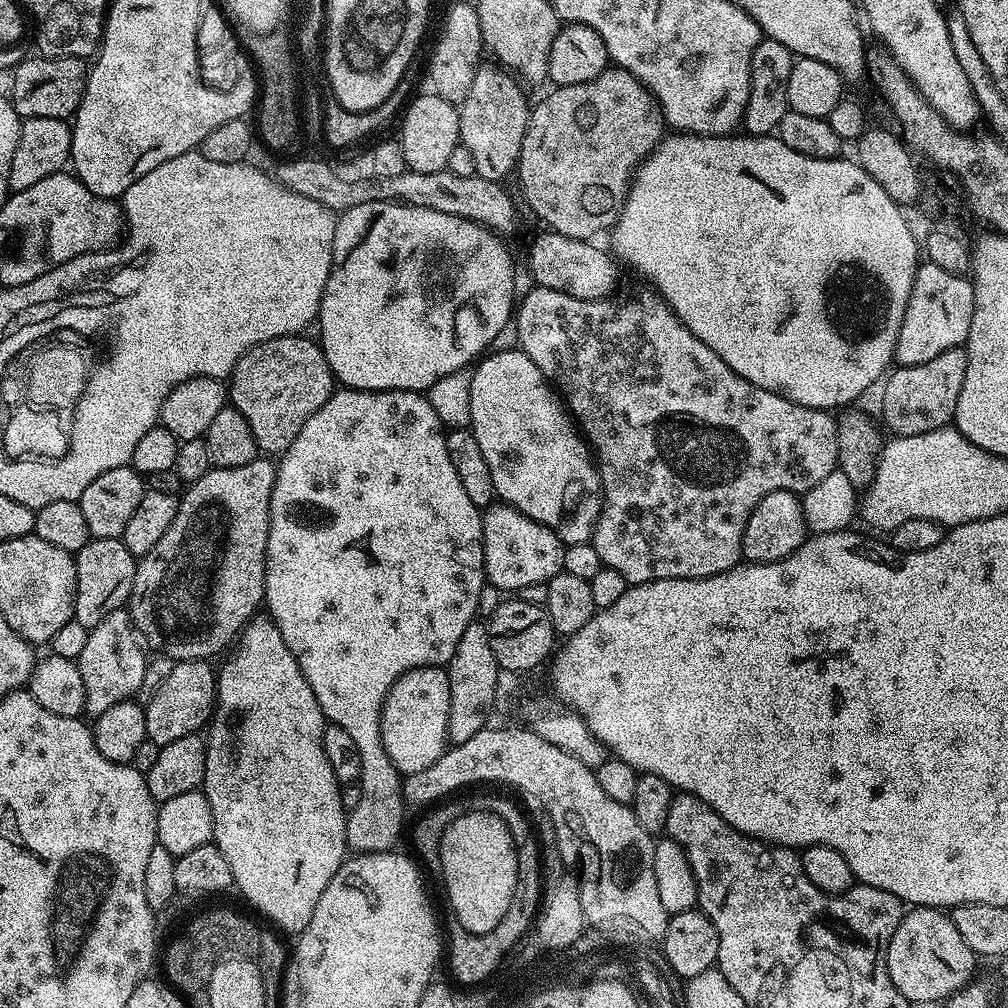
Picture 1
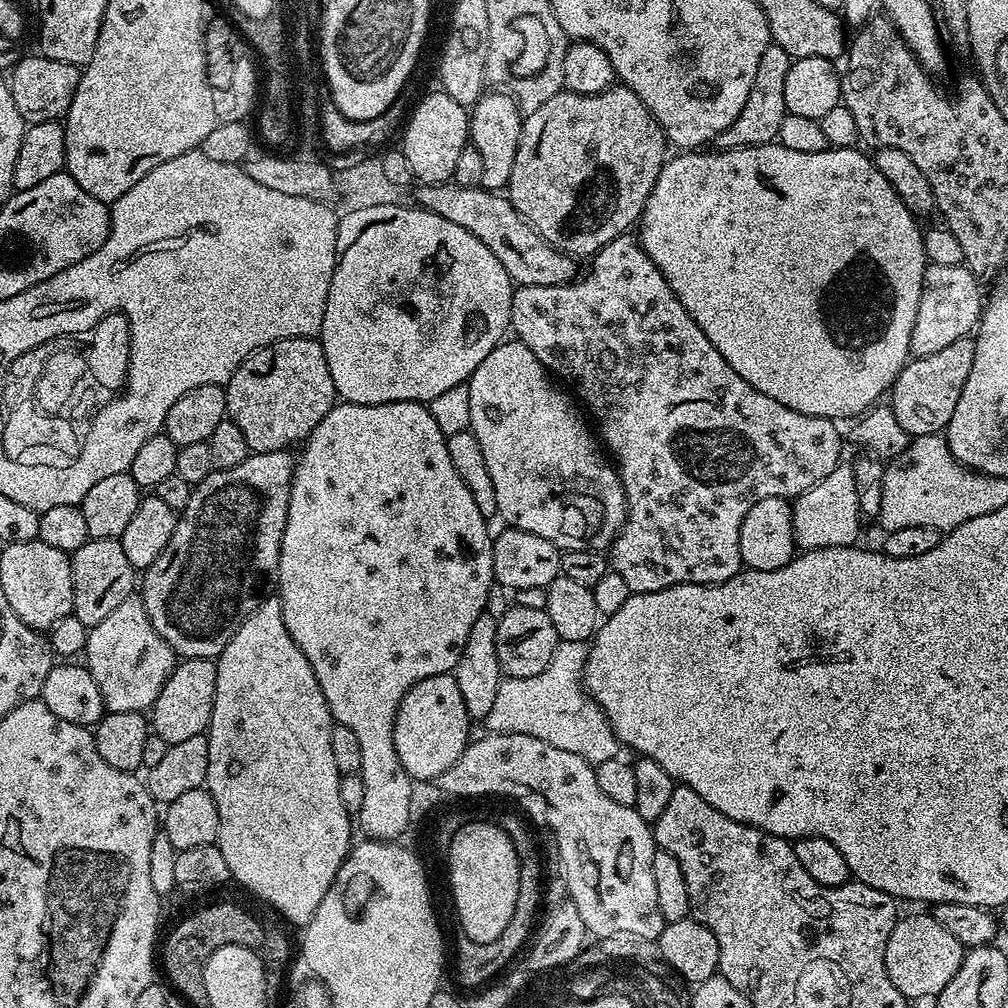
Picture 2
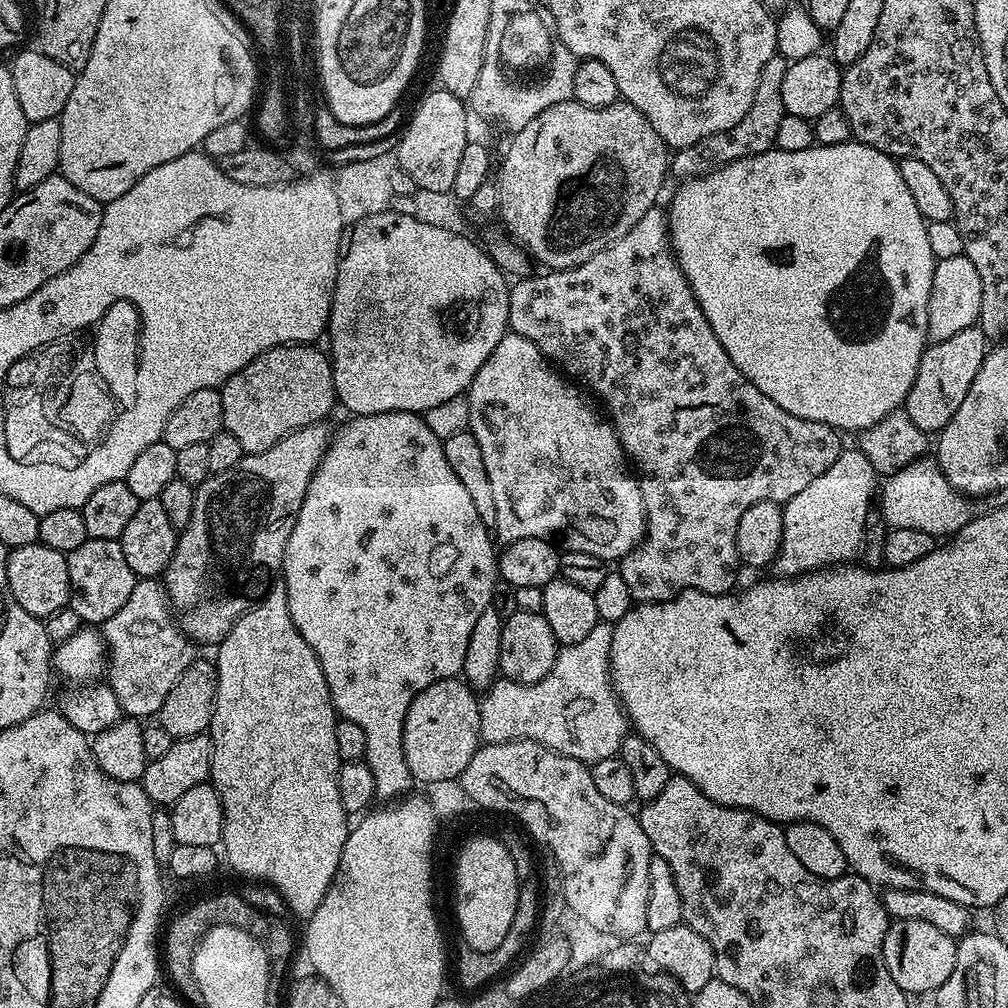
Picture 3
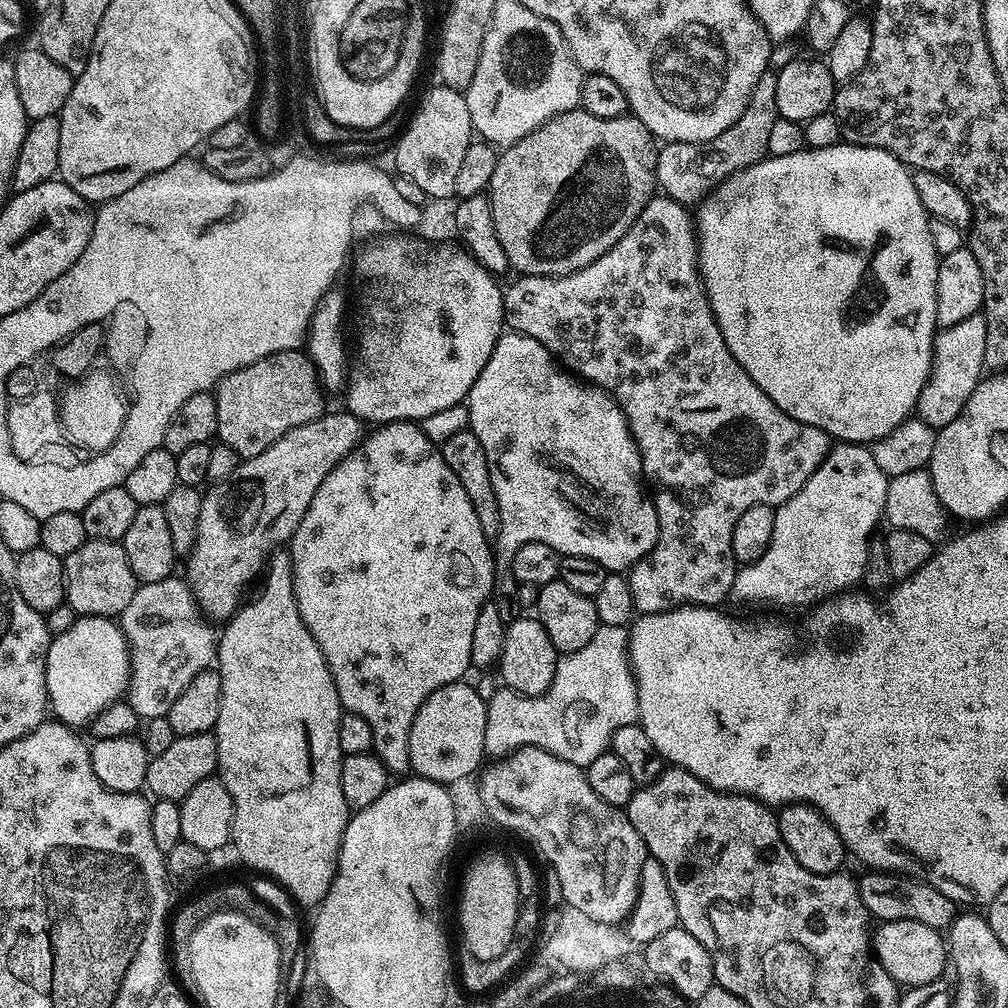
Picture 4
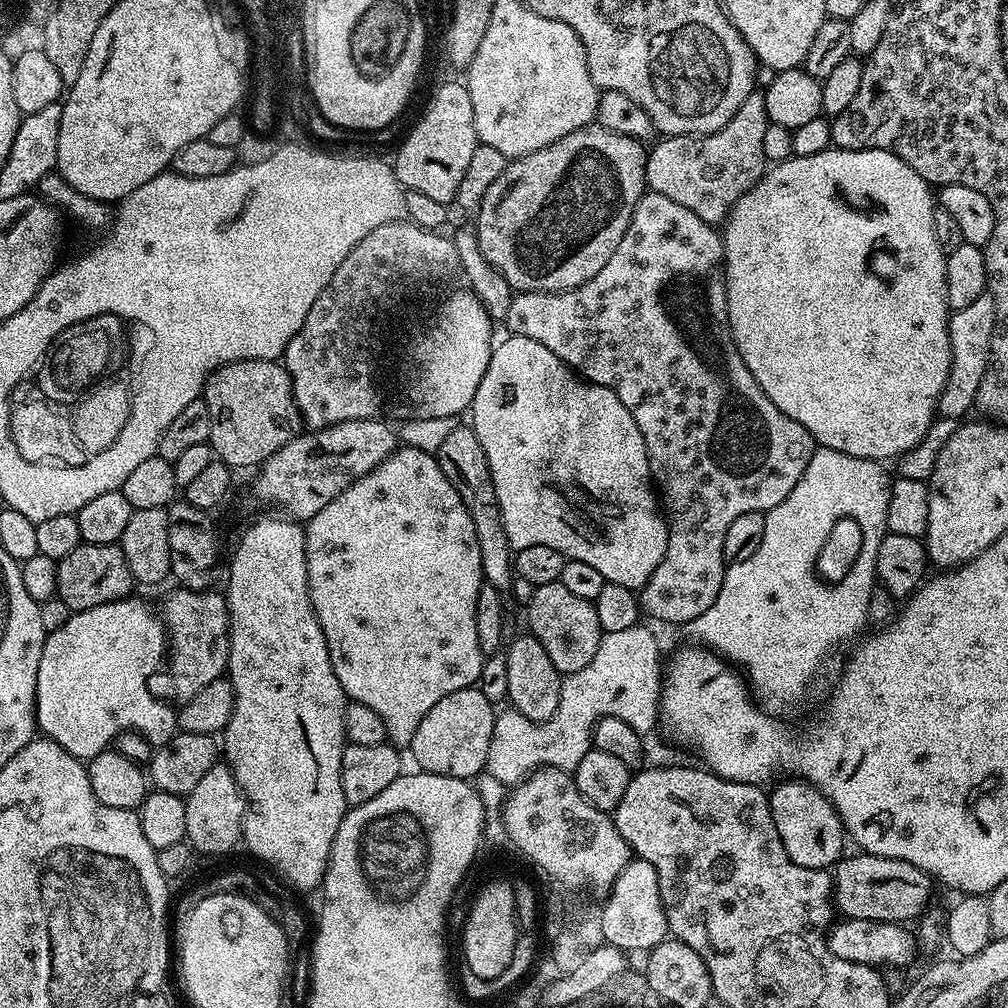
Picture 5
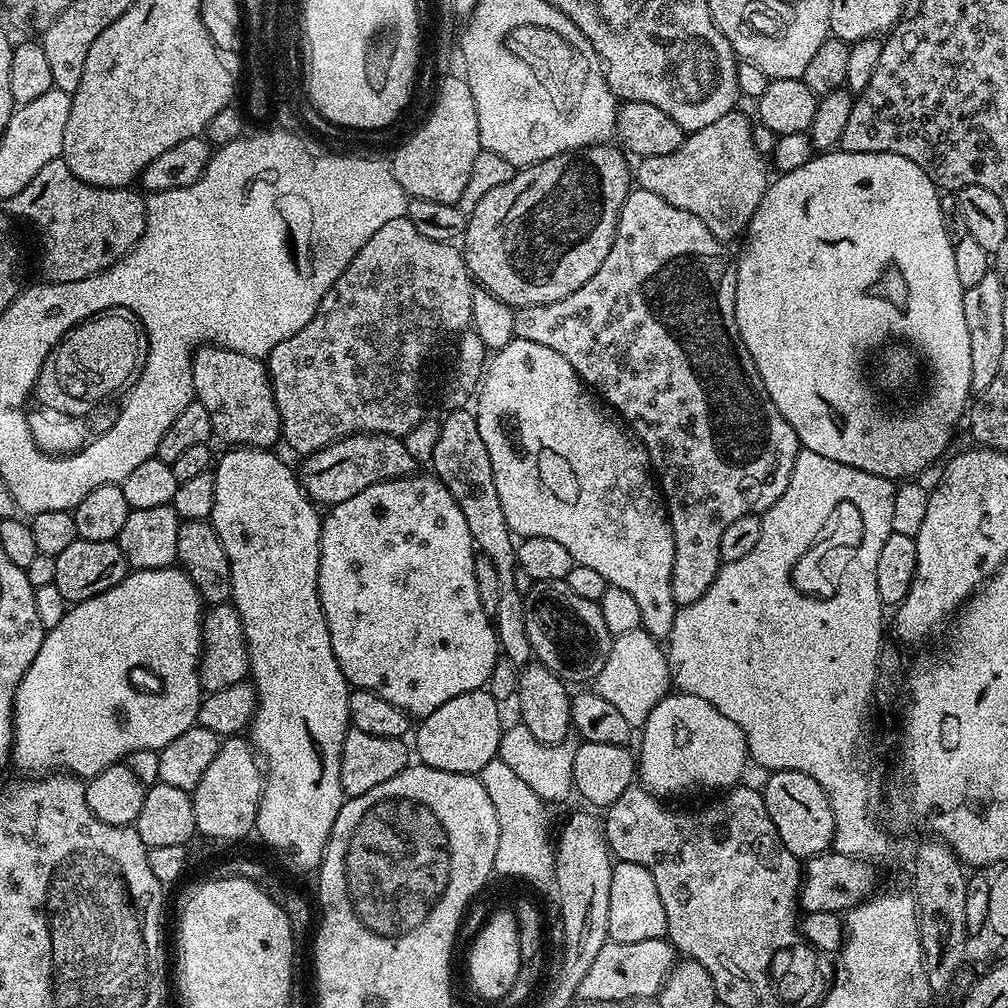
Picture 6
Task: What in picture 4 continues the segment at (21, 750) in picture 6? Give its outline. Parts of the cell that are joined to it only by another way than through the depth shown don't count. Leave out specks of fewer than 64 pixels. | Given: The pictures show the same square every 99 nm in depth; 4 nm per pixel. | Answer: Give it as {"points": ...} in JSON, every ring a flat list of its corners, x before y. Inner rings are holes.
{"points":[[82,616,72,623,70,630,51,637,44,669,51,715,61,724,80,730,83,729,83,724,91,725,100,713,105,712,127,693,128,679,132,677,130,645,115,619,106,616]]}

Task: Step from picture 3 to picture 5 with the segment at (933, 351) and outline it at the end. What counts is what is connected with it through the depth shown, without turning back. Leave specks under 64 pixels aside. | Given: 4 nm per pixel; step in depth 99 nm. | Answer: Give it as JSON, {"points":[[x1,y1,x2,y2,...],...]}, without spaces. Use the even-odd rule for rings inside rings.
{"points":[[990,295,979,296,970,306,955,309,948,318,950,334,950,374,946,378,946,386,940,395,938,412,941,417,964,418,968,411,973,411,978,394,978,386,982,386,982,378,988,369,990,358,990,342,994,334,996,307]]}

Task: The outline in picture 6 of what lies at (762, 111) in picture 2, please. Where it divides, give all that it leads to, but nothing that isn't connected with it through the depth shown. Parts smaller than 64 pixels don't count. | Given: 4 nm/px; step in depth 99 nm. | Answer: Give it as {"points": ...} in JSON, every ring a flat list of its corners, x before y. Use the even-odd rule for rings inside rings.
{"points":[[740,110,728,112,718,122,687,133,674,154,641,159,634,168,635,183,658,194,658,198,666,198,670,206,694,214,721,242,743,237,770,183,765,157,752,141,753,127,753,121,748,121]]}

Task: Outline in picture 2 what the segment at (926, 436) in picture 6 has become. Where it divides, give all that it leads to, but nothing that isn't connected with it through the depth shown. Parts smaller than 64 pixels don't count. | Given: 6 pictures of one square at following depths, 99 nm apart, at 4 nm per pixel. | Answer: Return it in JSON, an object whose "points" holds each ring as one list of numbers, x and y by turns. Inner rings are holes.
{"points":[[779,142,771,144,759,144,758,146,750,146,749,148,721,148,719,150,684,150,673,158,665,159,662,170,658,174,658,182,654,182,654,190,650,190,650,198,644,206,644,212,641,213,638,221,638,239,640,245,644,248,654,266,658,266,658,270,666,278,668,285,674,290,674,294,678,298,678,302,682,302,682,306,690,314,690,318,694,318,694,322,698,322,698,326,702,330,702,334,706,334,706,338,710,338,710,342,714,346,714,350,718,350,718,354,722,354,722,358,726,358,726,362,730,362,730,366,742,378,746,378,746,382,750,382,750,386,754,386,754,390,762,390,762,394,766,394,770,398,774,398,774,402,782,402,782,406,790,406,790,410,798,410,798,414,810,414,818,418,826,418,833,422,841,422,847,416,851,418,859,417,861,414,868,412,879,401,879,396,891,389,893,382,898,378,898,374,904,365,910,359,912,347,910,346,910,334,914,330,914,318,918,318,918,302,922,298,922,290,924,289,924,270,926,267,926,257,924,254,924,238,922,235,921,225,918,223,917,217,910,211,906,205,900,201,898,194,890,186,890,182,886,182,886,178,876,168,875,163,871,159,868,160,856,148,834,148,827,147,823,152,811,152,810,154,801,154,798,150,786,150,786,146,782,146]]}

